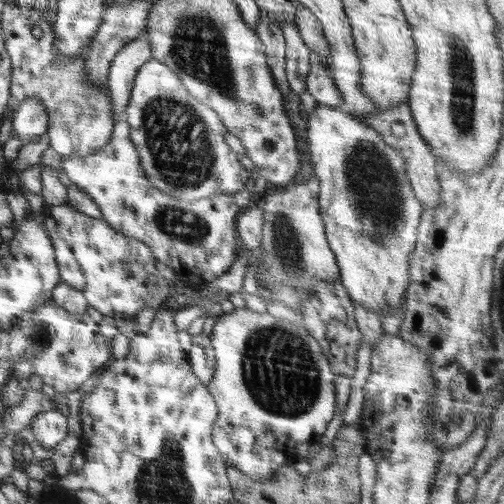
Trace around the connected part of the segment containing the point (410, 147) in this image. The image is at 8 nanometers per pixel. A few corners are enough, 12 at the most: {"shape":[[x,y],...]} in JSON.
{"shape":[[409,104],[367,118],[400,152],[426,210],[441,197],[436,156],[418,134]]}

